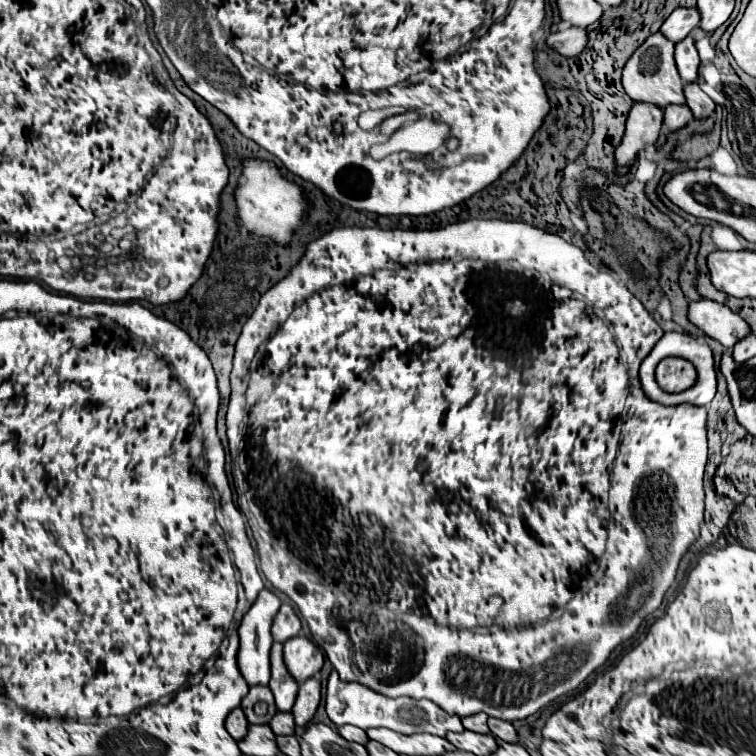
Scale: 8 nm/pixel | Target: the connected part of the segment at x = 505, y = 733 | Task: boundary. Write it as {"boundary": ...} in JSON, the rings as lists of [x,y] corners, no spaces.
{"boundary":[[[490,717],[488,719],[488,727],[490,727],[490,733],[502,741],[508,741],[508,743],[518,743],[518,735],[516,735],[516,729],[510,721],[504,721],[504,719],[494,719]]]}

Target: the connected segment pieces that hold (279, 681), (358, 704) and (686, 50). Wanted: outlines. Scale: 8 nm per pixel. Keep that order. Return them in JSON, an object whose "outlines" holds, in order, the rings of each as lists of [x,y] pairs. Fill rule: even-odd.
{"outlines":[[[[274,643],[270,649],[270,663],[272,663],[272,677],[270,677],[270,691],[274,693],[276,699],[276,707],[278,711],[290,711],[296,699],[296,691],[298,685],[292,679],[292,675],[288,675],[286,667],[284,667],[284,659],[282,659],[282,645]]],[[[332,671],[328,677],[326,685],[326,713],[330,721],[340,727],[340,725],[356,725],[364,731],[372,727],[386,727],[404,735],[414,735],[414,733],[430,733],[438,737],[446,737],[448,731],[460,733],[464,727],[456,715],[448,715],[442,711],[436,703],[432,701],[416,701],[410,697],[384,697],[360,683],[346,683],[340,681],[338,673]]],[[[686,37],[684,41],[680,41],[676,45],[674,59],[676,59],[676,69],[680,71],[680,79],[684,79],[684,83],[696,81],[700,57],[698,57],[698,51],[696,51],[694,41],[690,37]]]]}

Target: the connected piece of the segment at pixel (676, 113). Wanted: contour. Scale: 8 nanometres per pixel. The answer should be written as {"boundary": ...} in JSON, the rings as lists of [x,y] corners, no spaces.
{"boundary":[[[670,105],[668,109],[664,109],[664,125],[668,133],[674,133],[682,127],[686,127],[686,123],[692,119],[692,113],[686,105]]]}

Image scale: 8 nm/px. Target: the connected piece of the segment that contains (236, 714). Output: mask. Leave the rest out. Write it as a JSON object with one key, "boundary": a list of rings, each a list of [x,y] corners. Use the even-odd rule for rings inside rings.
{"boundary":[[[236,707],[228,717],[226,717],[226,729],[230,731],[230,735],[240,741],[244,739],[244,735],[248,733],[248,721],[244,717],[244,711],[240,707]]]}

